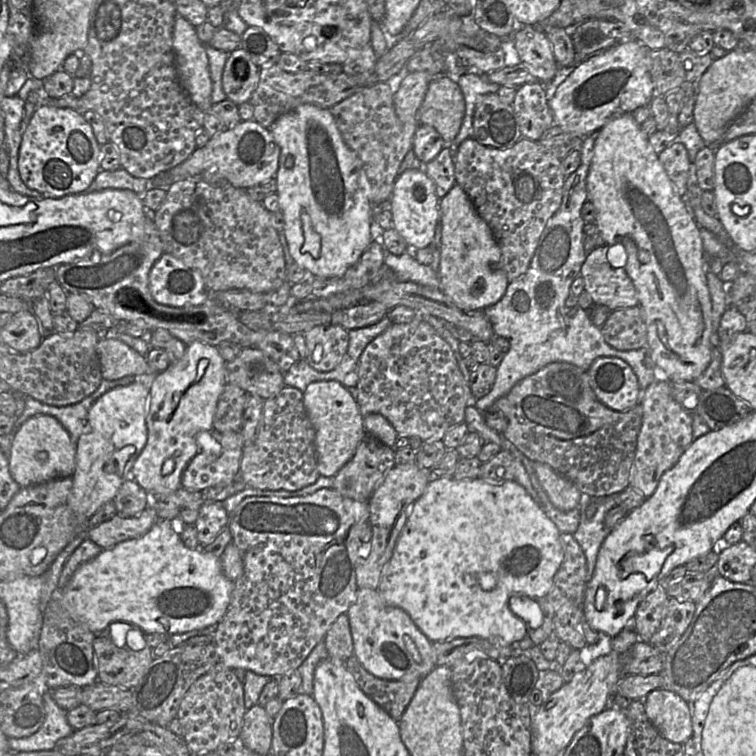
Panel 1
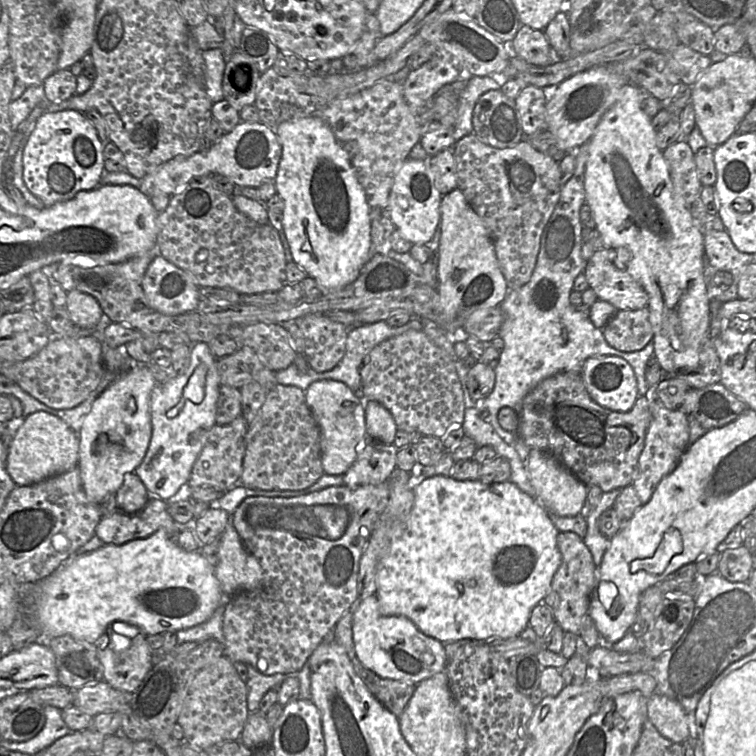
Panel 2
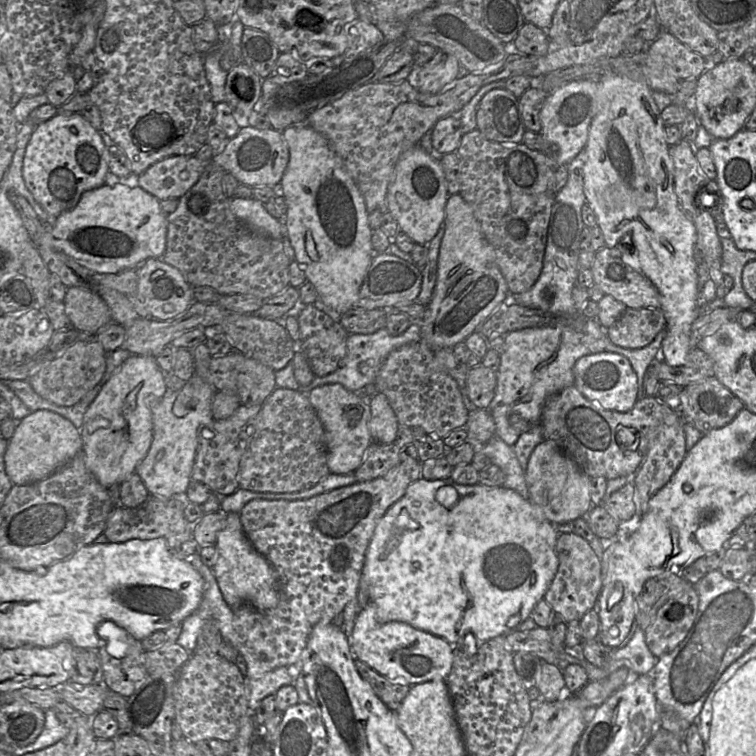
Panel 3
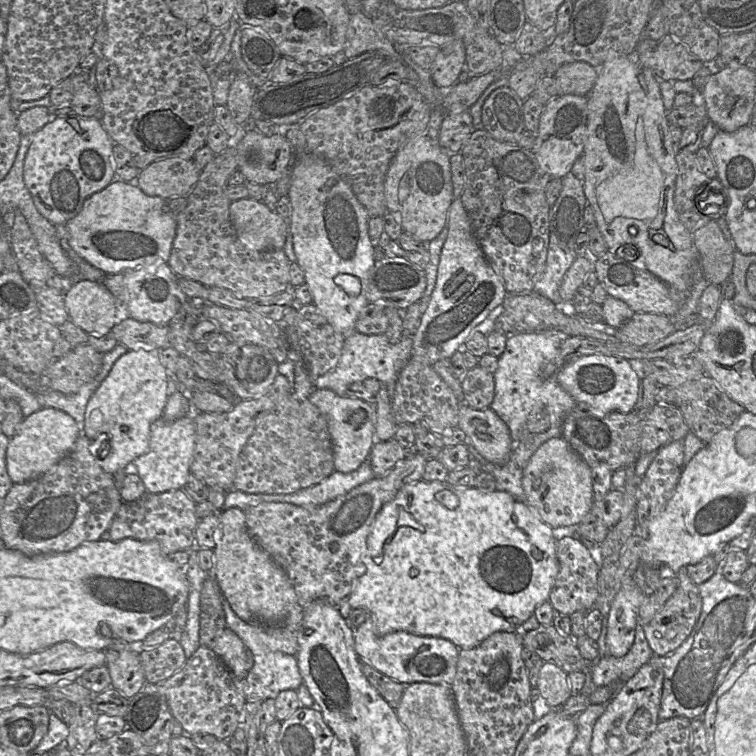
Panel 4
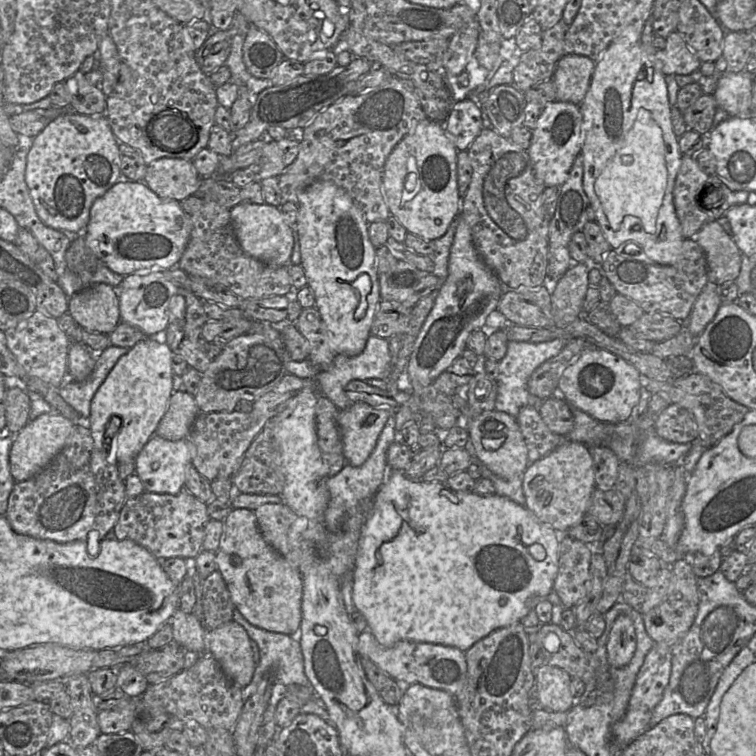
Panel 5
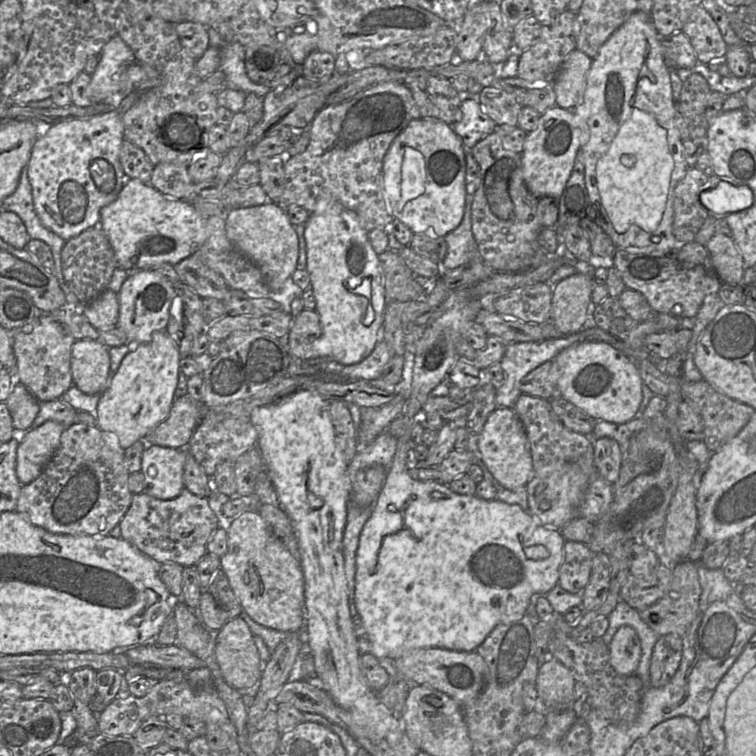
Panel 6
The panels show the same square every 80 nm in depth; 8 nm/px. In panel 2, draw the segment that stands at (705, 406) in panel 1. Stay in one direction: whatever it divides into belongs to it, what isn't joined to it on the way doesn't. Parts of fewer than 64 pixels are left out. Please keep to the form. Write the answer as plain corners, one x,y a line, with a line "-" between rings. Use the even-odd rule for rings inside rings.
714,383
704,388
696,389
696,405
691,414
705,430
723,427
736,420
747,408
744,401
732,394
723,384

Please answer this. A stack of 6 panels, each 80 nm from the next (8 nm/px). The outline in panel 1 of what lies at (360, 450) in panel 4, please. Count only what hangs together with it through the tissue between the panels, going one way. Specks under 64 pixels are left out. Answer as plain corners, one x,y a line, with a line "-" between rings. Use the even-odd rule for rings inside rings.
336,380
310,383
303,392
303,403
315,429
315,451
317,469
321,476
334,477
354,456
356,448
366,431
356,399
345,386

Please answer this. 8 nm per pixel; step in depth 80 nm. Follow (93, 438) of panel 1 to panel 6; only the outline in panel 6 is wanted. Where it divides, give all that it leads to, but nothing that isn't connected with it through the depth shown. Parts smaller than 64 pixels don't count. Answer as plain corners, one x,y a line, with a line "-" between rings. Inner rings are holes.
165,330
154,332
150,342
135,345
101,393
96,426
103,432
115,433
124,450
143,440
169,415
175,400
180,359
179,351

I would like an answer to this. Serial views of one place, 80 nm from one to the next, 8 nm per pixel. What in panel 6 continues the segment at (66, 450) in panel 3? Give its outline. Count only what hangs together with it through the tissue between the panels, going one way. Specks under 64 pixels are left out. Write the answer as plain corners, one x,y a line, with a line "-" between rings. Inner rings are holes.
52,420
45,421
37,428
22,430
27,432
19,442
16,454
16,475
22,485
31,483
40,475
44,466
58,449
64,430
63,425

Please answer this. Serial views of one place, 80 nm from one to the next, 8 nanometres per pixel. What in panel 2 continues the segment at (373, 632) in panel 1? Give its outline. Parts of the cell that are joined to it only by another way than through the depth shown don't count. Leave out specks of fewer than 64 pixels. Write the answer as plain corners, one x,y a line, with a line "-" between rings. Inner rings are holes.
375,594
363,599
353,612
352,639
356,657
365,668
381,678
419,683
446,670
444,644
424,635
405,616
382,615

